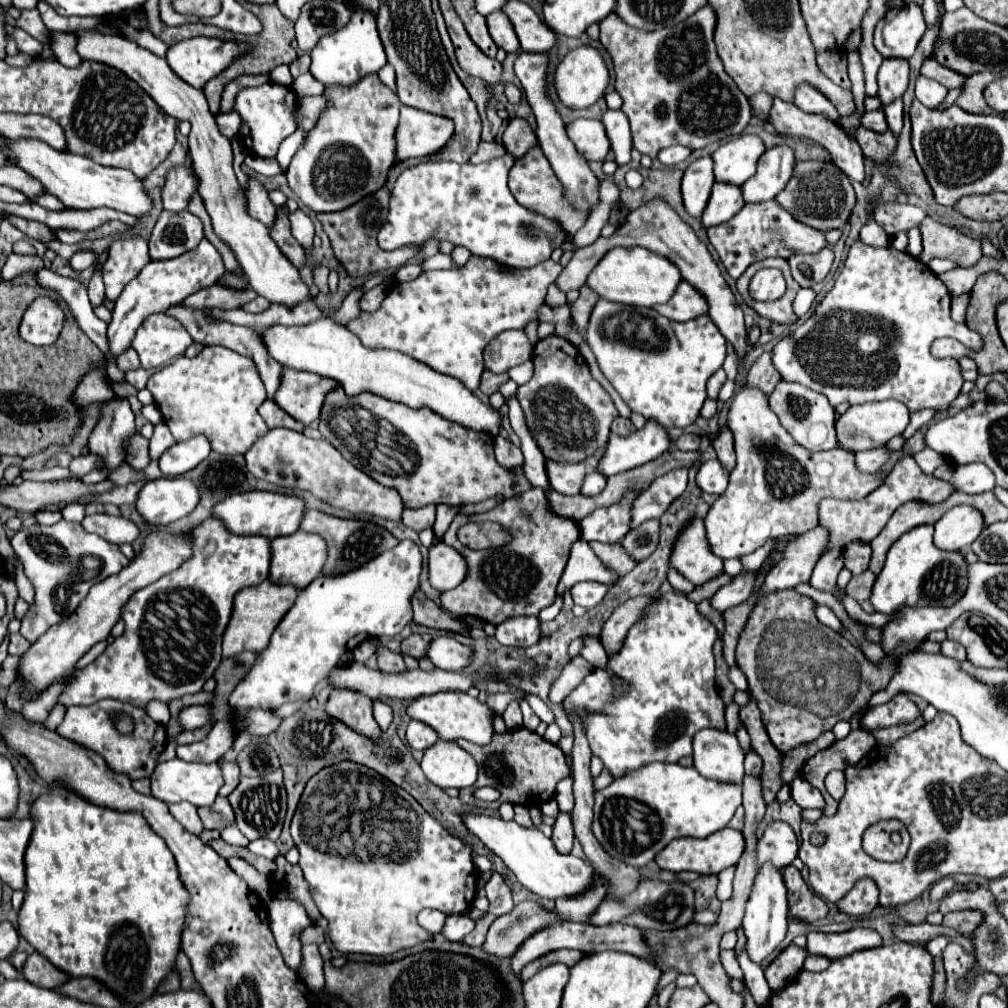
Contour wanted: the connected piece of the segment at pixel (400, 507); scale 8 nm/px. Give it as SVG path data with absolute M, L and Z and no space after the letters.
M274 428L268 430L254 446L246 452L246 466L248 470L270 484L282 488L298 488L304 492L314 494L318 500L328 502L332 508L346 510L352 514L372 514L384 520L400 522L404 512L404 502L400 494L388 486L380 486L372 482L368 474L356 470L352 462L348 462L330 442L308 438L300 432L288 428Z

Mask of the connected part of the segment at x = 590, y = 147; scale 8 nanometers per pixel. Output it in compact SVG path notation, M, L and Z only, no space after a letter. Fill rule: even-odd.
M578 118L566 126L568 138L586 160L604 162L608 154L608 138L600 120Z

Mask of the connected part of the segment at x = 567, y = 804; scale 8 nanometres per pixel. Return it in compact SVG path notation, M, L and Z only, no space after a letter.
M566 776L558 782L556 786L556 802L560 804L562 812L570 812L574 806L574 796L572 796L572 778Z

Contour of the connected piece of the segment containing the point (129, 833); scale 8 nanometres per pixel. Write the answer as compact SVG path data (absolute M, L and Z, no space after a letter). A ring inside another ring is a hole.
M54 782L48 786L48 794L40 794L36 802L30 808L30 818L34 820L34 832L30 836L30 844L26 848L26 896L24 904L20 908L18 916L18 932L22 938L26 938L42 956L46 956L56 968L66 972L72 978L80 976L92 976L100 978L108 988L112 988L118 996L122 996L128 1006L136 1006L138 1002L148 1000L160 980L172 970L176 954L180 950L180 934L184 926L184 914L186 914L186 904L188 904L188 892L178 880L178 870L172 852L168 846L164 846L164 840L144 822L144 816L140 812L120 812L120 810L104 810L100 806L92 806L90 802L80 802L76 794L68 794L60 782Z

